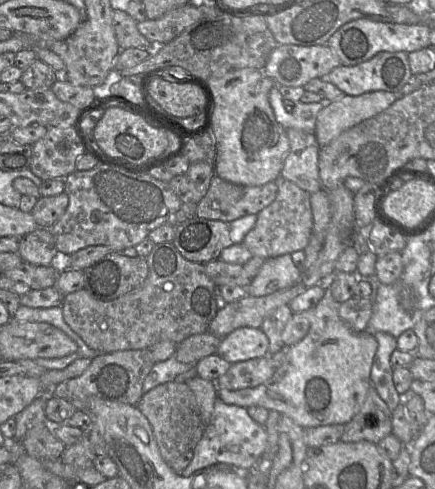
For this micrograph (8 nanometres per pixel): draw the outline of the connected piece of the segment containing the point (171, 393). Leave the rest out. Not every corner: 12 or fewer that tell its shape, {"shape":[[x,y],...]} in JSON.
{"shape":[[186,383],[145,392],[138,408],[169,465],[205,429]]}

